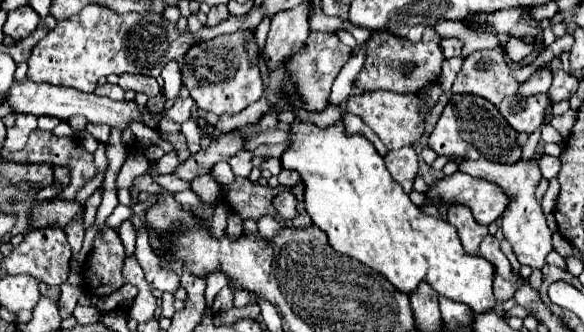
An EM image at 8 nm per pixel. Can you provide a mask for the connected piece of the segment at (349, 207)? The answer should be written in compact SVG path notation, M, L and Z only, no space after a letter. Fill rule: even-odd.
M298 115L290 125L290 133L292 135L288 139L288 149L280 157L282 167L300 173L300 179L304 183L306 211L312 217L312 223L328 235L330 245L338 253L358 259L378 273L384 273L384 277L388 277L388 281L400 291L410 293L420 281L426 279L434 291L446 295L452 301L466 303L474 313L484 313L494 307L496 297L492 293L492 263L482 255L468 255L460 245L456 229L448 225L448 221L424 215L400 189L400 185L392 181L388 169L384 169L382 157L364 135L348 135L344 121L320 129L310 121L302 121Z

